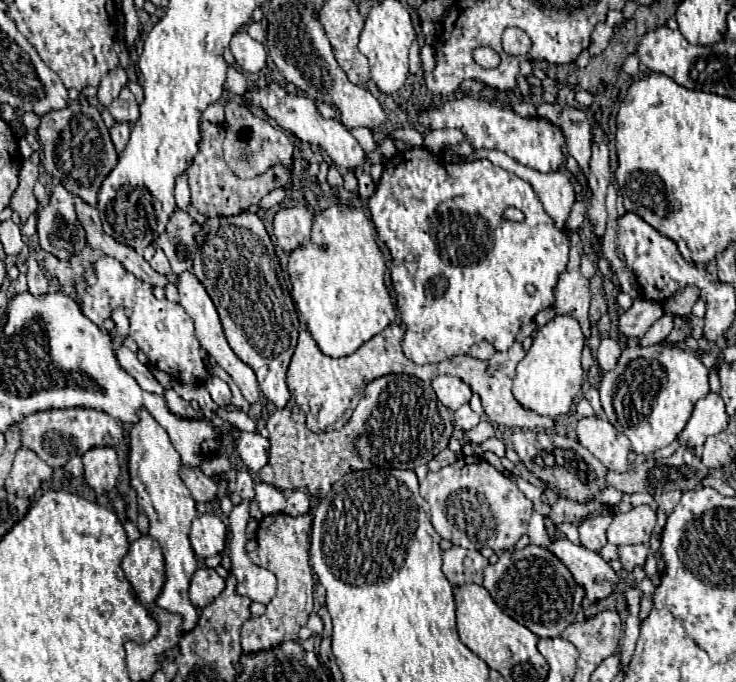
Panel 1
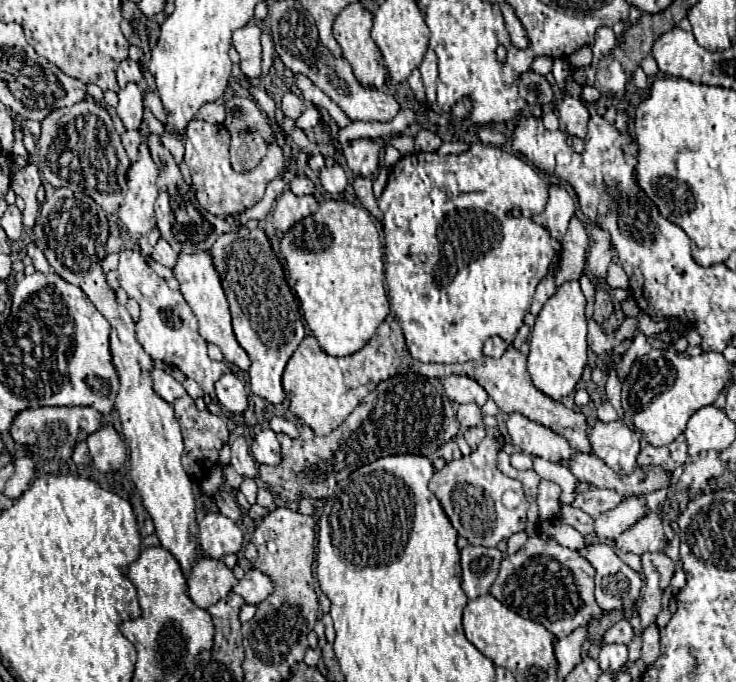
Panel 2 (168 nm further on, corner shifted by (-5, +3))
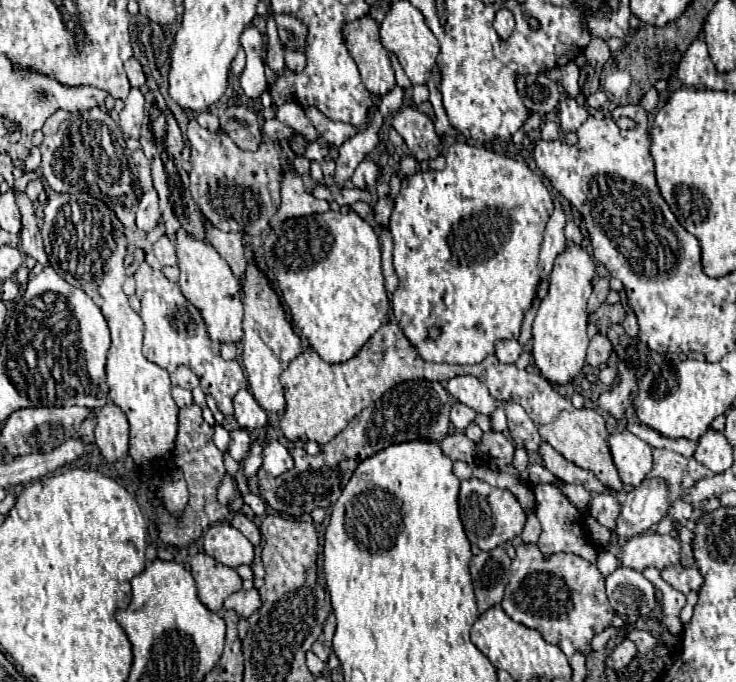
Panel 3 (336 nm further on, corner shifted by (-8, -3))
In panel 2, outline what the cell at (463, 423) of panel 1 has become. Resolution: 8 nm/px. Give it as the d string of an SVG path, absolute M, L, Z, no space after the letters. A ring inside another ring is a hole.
M474 403L460 405L460 407L458 407L458 413L456 413L456 419L460 421L462 429L468 429L468 427L484 427L480 407L474 405Z

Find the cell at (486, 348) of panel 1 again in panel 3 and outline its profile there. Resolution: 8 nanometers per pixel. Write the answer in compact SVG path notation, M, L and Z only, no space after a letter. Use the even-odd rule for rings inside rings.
M497 341L495 343L495 355L501 363L515 363L521 355L523 347L517 341Z

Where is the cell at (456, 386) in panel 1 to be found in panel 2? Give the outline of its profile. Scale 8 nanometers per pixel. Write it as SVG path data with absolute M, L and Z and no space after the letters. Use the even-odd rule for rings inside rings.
M464 375L444 377L442 385L444 385L444 391L446 391L448 399L458 403L458 405L472 401L472 403L482 407L486 403L486 399L488 399L488 393L474 379L464 377Z

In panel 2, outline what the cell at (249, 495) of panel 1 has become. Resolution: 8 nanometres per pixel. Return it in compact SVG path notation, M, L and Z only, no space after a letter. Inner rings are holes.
M242 437L234 439L232 441L232 467L240 473L240 477L250 477L250 479L256 479L258 477L258 465L254 461L254 457L250 455L248 451L248 445Z

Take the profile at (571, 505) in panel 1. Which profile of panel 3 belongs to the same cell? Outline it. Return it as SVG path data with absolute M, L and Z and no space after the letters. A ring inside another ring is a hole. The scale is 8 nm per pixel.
M599 493L599 495L595 495L593 501L591 501L591 507L589 507L591 517L595 517L607 529L613 529L617 525L619 511L621 511L621 503L611 493Z

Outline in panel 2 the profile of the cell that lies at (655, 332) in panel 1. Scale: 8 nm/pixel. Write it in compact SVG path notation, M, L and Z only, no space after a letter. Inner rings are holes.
M638 333L638 335L632 339L630 349L624 353L622 361L618 363L618 375L620 375L620 379L630 371L630 367L632 367L634 359L638 359L638 357L642 357L642 355L646 355L646 353L650 353L650 351L652 351L650 341L646 341L646 339L648 339L648 337L646 337L644 333Z

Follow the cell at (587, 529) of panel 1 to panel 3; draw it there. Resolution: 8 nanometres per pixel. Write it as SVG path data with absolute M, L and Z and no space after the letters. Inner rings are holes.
M663 477L645 479L639 487L629 489L623 495L621 515L617 519L615 533L619 537L633 537L655 527L669 507L669 489Z

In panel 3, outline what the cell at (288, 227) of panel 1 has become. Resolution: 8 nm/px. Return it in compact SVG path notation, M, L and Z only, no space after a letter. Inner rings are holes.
M295 169L281 173L281 205L277 217L281 221L289 217L305 217L313 213L329 211L329 203L315 199L303 185L303 179Z

